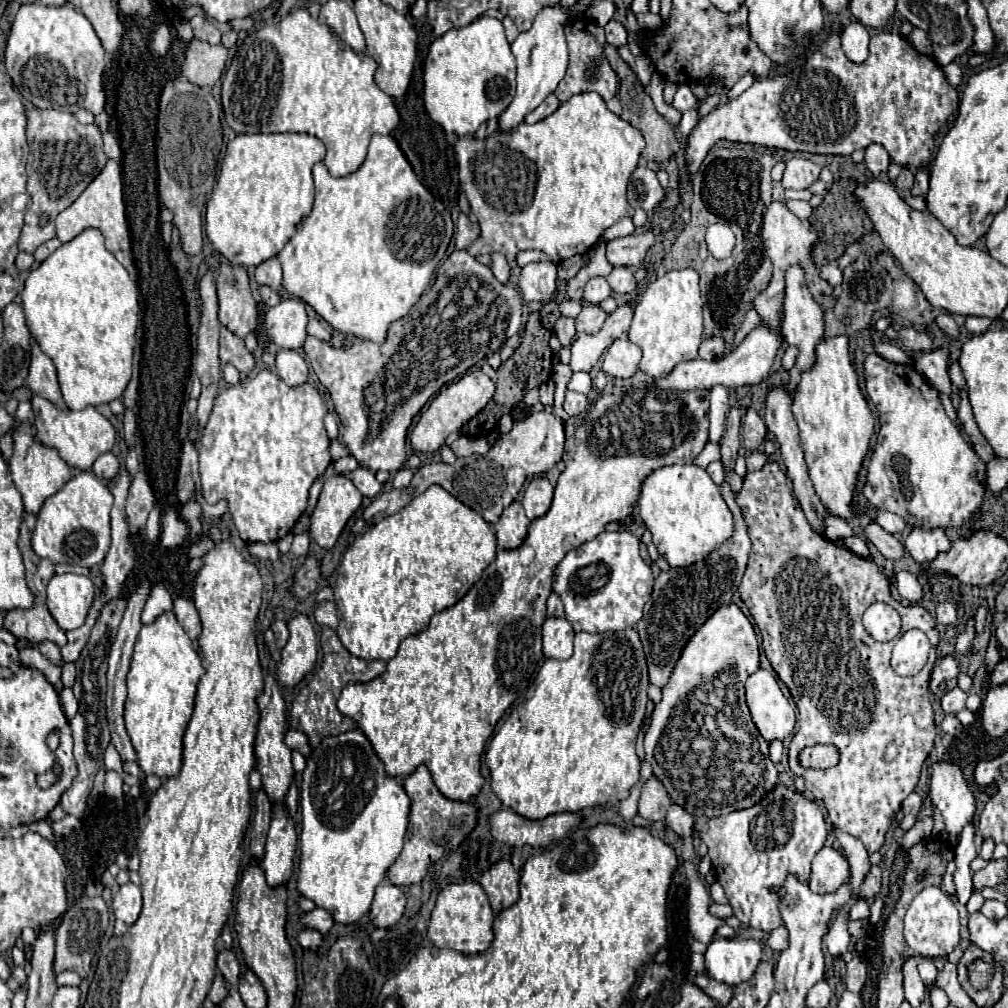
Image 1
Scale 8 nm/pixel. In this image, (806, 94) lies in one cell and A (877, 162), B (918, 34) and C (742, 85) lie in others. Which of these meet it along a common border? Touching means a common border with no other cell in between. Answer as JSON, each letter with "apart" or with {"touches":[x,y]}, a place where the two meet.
{"A":{"touches":[883,147]},"B":{"touches":[918,50]},"C":{"touches":[743,92]}}

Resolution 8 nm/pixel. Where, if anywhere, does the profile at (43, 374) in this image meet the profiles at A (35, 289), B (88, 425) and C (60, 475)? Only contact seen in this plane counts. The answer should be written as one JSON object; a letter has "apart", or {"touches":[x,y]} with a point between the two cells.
{"A":{"touches":[54,368]},"B":{"touches":[49,400]},"C":"apart"}

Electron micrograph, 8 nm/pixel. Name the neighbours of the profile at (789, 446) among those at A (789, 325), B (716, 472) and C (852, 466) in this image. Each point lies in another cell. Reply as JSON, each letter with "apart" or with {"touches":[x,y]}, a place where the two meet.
{"A":{"touches":[785,390]},"B":"apart","C":{"touches":[803,457]}}

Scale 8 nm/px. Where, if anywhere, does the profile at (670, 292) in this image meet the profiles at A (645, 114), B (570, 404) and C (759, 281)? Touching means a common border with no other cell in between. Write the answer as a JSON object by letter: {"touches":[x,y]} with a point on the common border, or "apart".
{"A":"apart","B":"apart","C":"apart"}

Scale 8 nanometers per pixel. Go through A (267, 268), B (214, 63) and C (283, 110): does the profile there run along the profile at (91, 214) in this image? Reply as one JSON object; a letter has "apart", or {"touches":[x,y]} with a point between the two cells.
{"A":"apart","B":"apart","C":"apart"}

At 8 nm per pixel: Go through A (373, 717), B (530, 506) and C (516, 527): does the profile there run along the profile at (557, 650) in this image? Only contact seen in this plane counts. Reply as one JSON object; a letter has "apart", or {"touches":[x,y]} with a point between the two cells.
{"A":{"touches":[541,637]},"B":"apart","C":"apart"}

